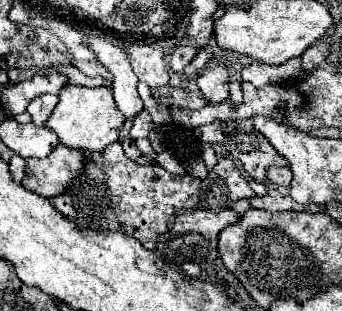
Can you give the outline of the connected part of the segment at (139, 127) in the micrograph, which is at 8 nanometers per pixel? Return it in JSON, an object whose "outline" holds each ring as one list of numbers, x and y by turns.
{"outline":[[144,110,141,114,134,117,133,126,130,130,130,136,133,140,147,138,153,128,155,128,155,125,152,122,151,116]]}

